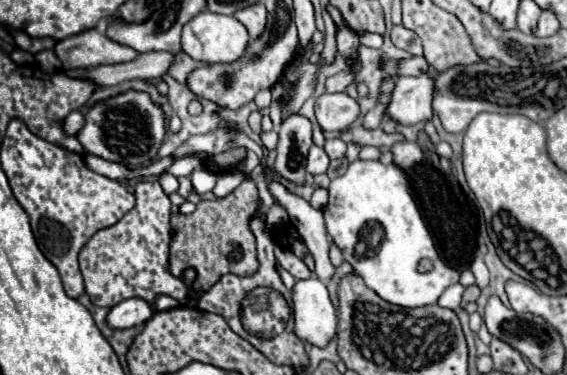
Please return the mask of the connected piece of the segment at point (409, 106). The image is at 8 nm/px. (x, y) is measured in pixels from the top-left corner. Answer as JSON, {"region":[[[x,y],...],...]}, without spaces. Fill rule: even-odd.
{"region":[[[424,71],[418,77],[398,77],[392,101],[386,113],[402,123],[414,125],[432,119],[432,73]]]}

